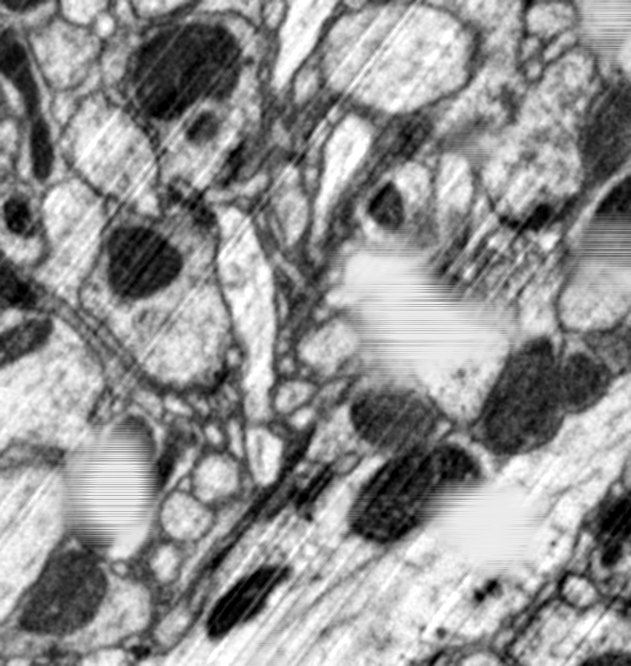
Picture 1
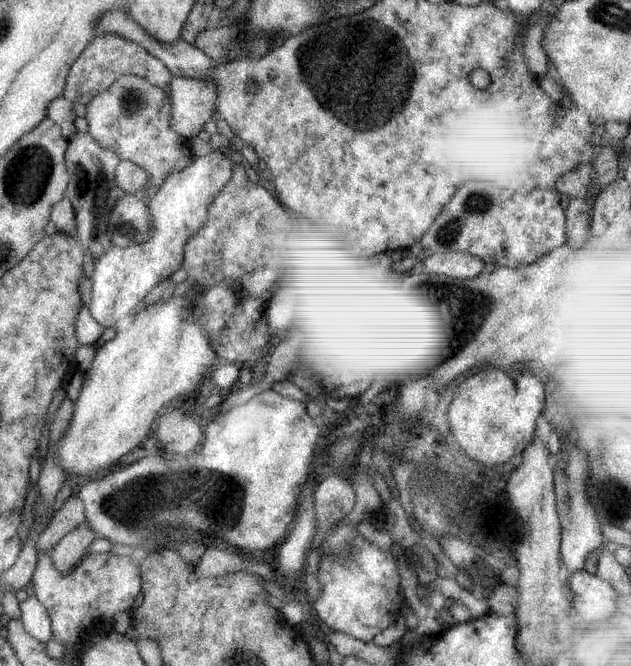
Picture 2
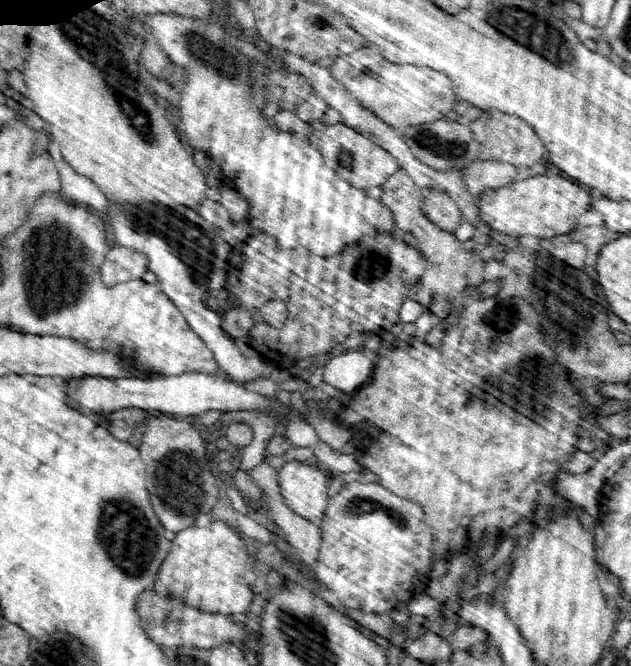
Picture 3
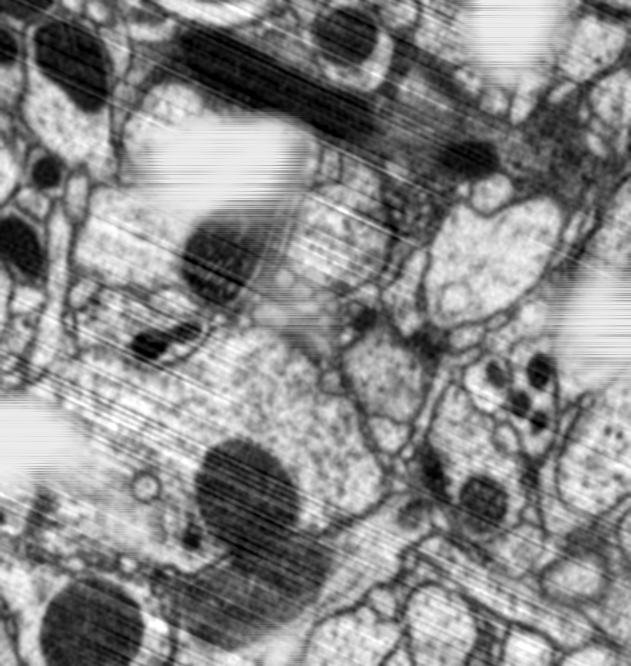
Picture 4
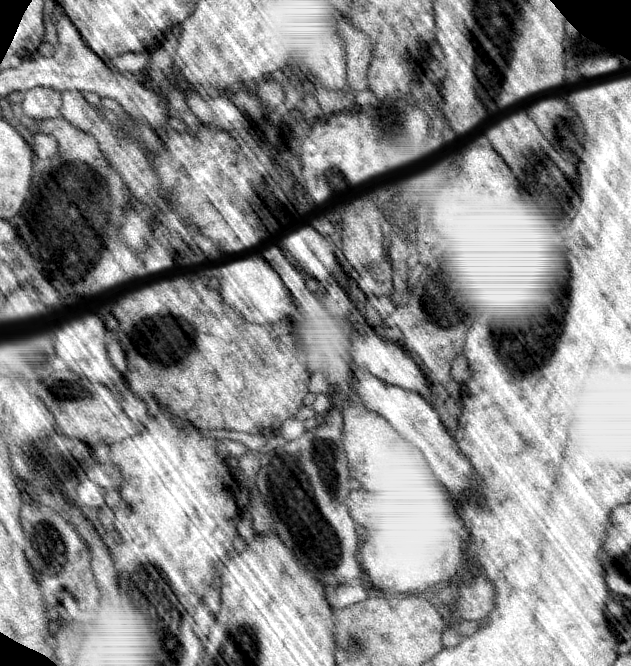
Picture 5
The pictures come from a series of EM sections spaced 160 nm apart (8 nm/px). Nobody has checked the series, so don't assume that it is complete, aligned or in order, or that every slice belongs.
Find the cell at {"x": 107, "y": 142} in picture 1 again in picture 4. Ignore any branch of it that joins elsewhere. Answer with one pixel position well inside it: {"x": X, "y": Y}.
{"x": 443, "y": 632}

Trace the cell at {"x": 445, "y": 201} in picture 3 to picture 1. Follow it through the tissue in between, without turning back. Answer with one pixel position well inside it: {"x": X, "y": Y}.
{"x": 73, "y": 215}

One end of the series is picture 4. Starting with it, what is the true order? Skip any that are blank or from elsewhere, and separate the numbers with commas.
4, 2, 3, 5, 1

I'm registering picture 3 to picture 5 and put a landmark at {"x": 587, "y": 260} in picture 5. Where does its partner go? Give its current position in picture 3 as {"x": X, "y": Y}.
{"x": 112, "y": 596}

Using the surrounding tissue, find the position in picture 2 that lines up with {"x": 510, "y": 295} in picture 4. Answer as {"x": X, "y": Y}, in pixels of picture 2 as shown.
{"x": 137, "y": 320}

